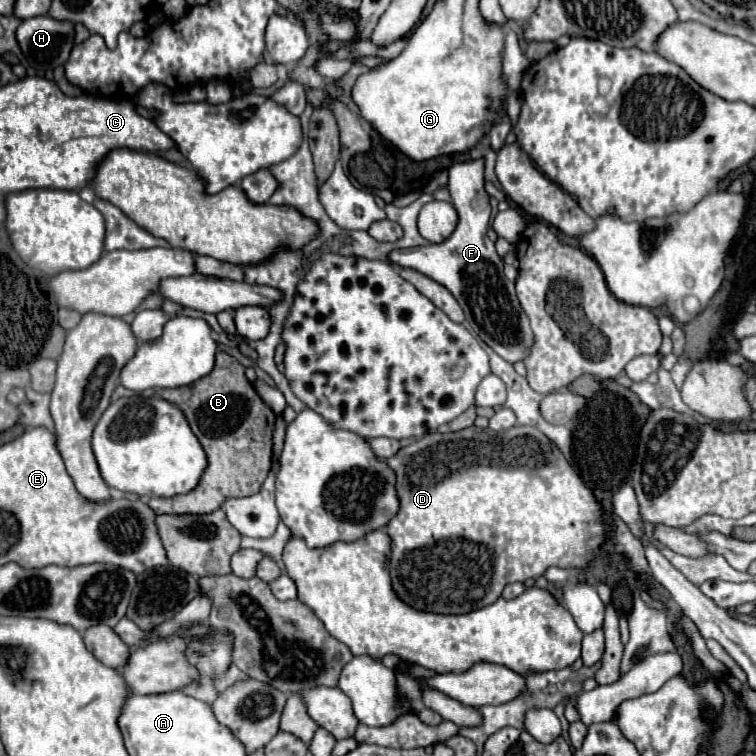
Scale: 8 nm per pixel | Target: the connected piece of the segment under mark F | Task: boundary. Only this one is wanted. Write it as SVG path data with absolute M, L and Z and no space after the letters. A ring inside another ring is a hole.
M471 160L451 166L447 188L459 214L455 232L441 244L395 250L389 254L389 258L401 268L413 268L443 284L463 308L465 320L473 328L473 332L477 332L479 338L501 358L515 364L523 362L529 356L531 346L535 344L535 336L529 326L529 318L515 296L513 282L509 282L503 274L503 260L499 258L495 244L487 238L491 204L483 182L483 160Z

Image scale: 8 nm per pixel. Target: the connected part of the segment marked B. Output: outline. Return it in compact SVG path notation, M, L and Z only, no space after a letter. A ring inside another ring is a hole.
M217 352L213 370L193 386L163 390L161 398L179 406L195 436L201 440L209 466L201 476L195 492L173 498L151 498L149 504L157 514L211 514L229 498L251 496L261 490L271 468L271 436L275 428L273 410L261 400L245 376L245 368L227 352ZM263 404L263 424L261 424ZM251 428L251 430L245 430ZM245 440L245 446L241 444Z

